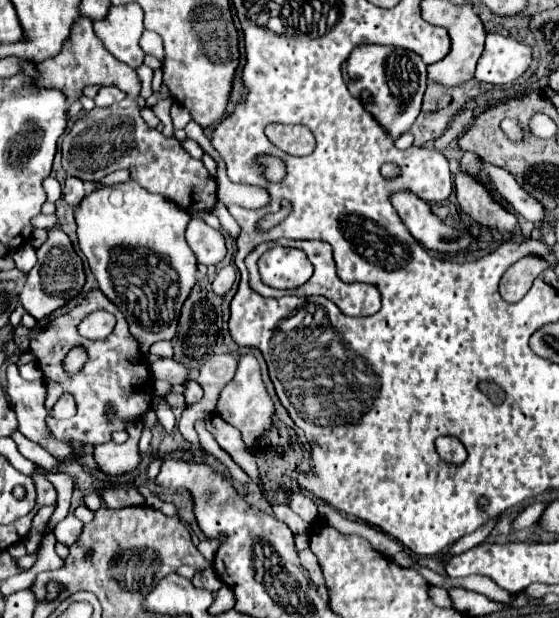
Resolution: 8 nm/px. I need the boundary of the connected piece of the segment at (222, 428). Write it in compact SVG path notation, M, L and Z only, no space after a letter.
M204 419L204 423L206 423L206 429L218 441L218 445L234 459L234 463L240 465L252 477L252 481L256 481L256 485L262 485L256 457L242 443L240 431L236 431L236 427L232 427L232 425L224 423L224 419Z

